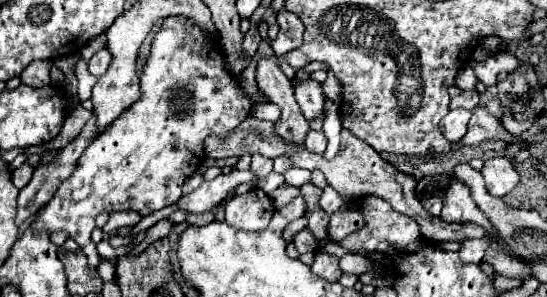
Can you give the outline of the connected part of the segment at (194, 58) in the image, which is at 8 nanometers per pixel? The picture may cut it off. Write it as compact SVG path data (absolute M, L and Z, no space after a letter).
M185 16L165 18L161 30L153 38L151 54L141 74L141 98L131 104L113 124L99 132L99 136L95 136L95 140L79 158L73 174L59 184L55 196L33 216L31 230L45 230L49 234L65 230L67 236L81 246L91 268L97 268L101 256L91 242L91 232L95 228L95 218L101 212L135 210L141 212L141 216L147 216L175 204L181 198L183 182L197 170L203 160L203 140L211 132L231 132L251 114L251 102L239 92L233 76L225 72L219 48L221 46L217 40L207 40L201 28Z

